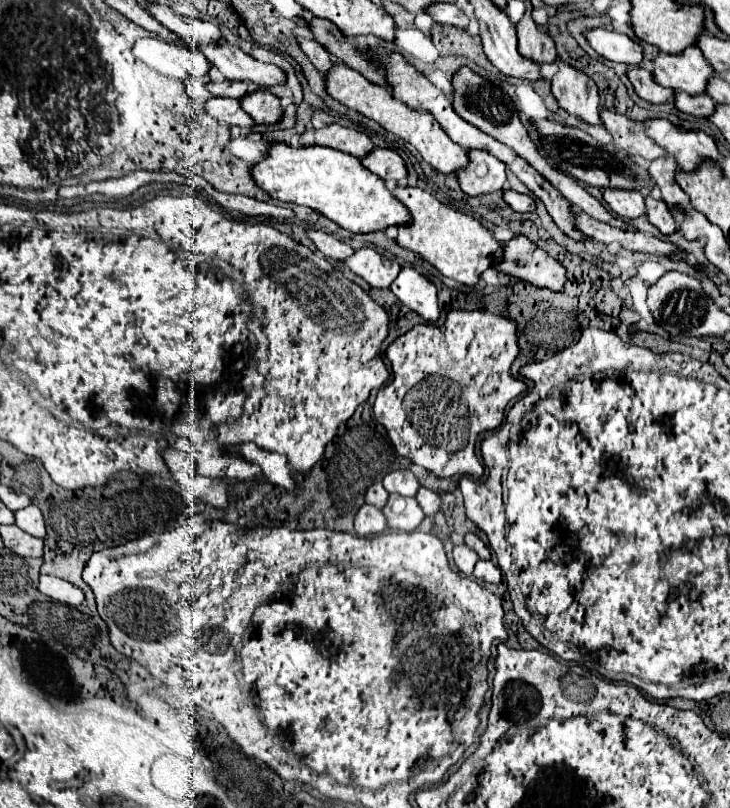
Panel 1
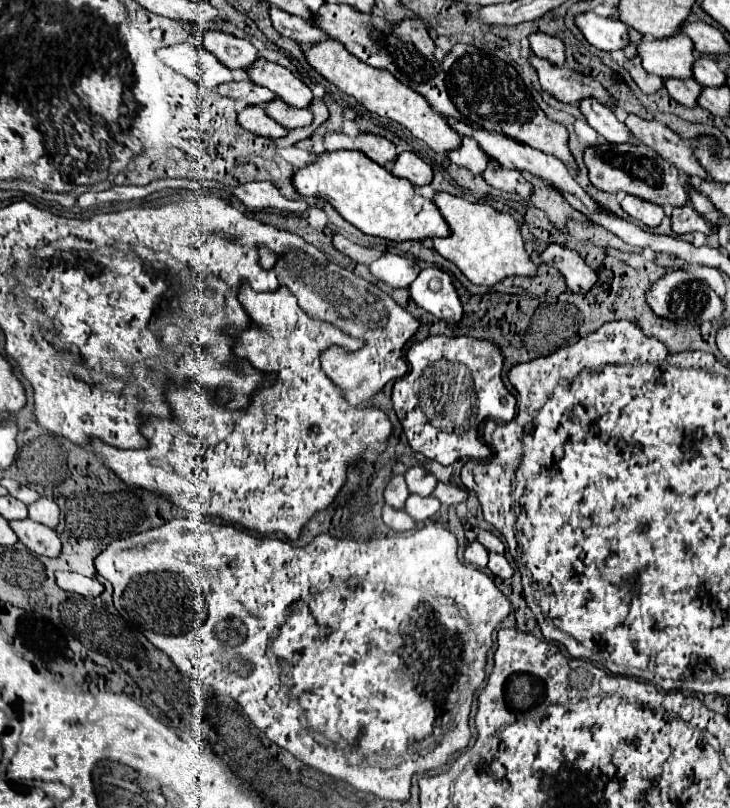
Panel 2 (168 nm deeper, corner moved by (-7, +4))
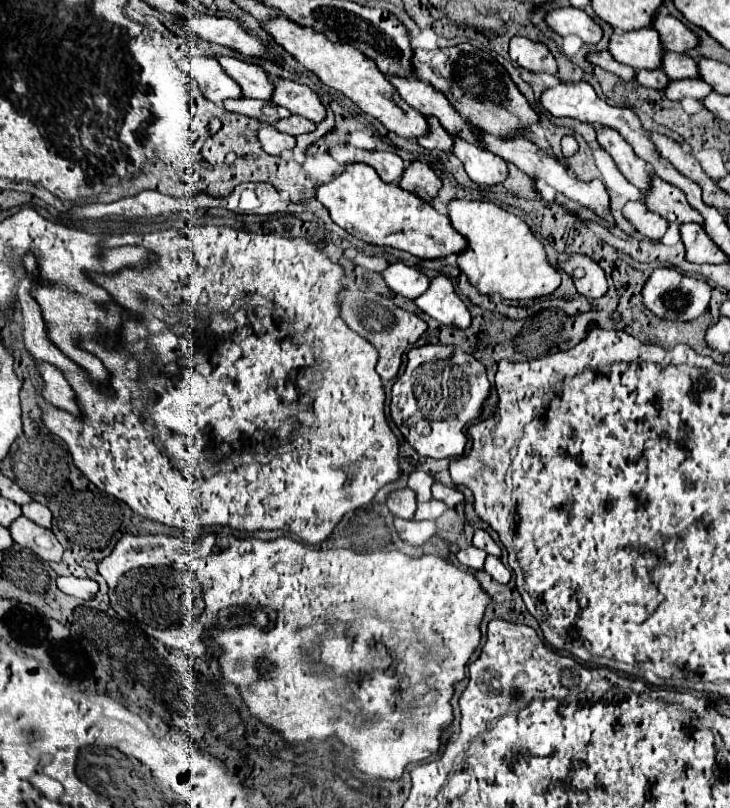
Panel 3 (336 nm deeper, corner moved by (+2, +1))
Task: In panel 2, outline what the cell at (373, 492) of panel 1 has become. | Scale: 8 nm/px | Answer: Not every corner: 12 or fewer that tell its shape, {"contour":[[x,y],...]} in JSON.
{"contour":[[395,475],[385,489],[391,507],[403,507],[407,495],[405,477]]}

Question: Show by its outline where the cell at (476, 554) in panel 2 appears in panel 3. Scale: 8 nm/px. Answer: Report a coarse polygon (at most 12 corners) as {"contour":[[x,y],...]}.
{"contour":[[476,546],[462,548],[456,554],[462,566],[484,568],[486,552]]}

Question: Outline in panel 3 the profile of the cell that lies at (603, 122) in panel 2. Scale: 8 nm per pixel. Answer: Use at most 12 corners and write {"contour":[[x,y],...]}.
{"contour":[[596,128],[598,144],[640,192],[650,186],[650,164],[616,130]]}

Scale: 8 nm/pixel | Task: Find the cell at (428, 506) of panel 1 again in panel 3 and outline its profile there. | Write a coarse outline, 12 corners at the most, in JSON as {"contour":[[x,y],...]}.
{"contour":[[442,484],[432,486],[432,496],[446,506],[456,506],[464,500],[458,488]]}

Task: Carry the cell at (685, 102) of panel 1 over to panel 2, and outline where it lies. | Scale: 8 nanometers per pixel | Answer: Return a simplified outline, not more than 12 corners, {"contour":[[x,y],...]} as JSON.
{"contour":[[663,79],[667,93],[685,107],[703,89],[695,79]]}

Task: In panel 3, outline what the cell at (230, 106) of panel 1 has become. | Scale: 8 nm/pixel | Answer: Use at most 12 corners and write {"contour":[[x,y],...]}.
{"contour":[[258,124],[262,150],[280,156],[292,150],[296,140],[274,130],[272,124]]}

